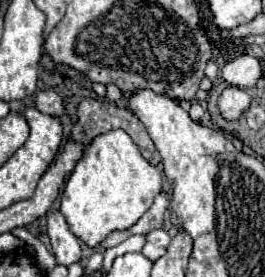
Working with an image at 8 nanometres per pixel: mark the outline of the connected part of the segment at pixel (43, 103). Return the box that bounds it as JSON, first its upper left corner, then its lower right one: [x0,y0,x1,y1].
[35,87,63,117]

